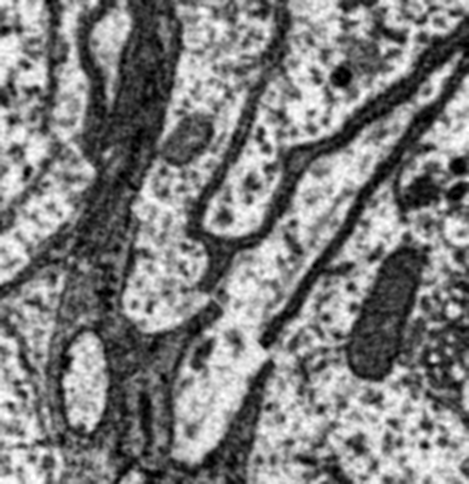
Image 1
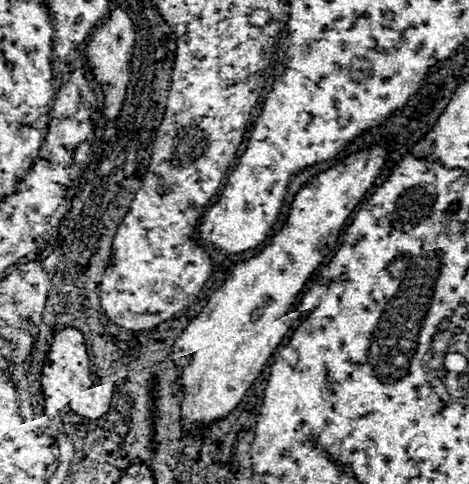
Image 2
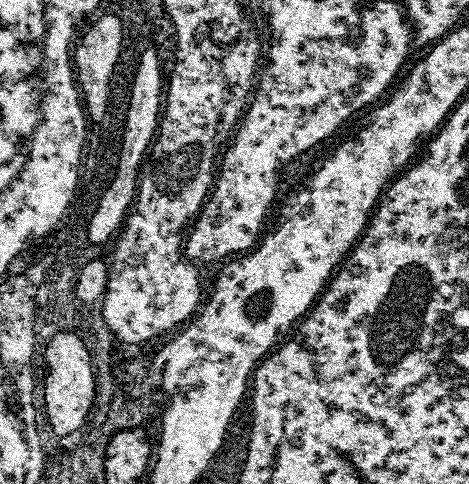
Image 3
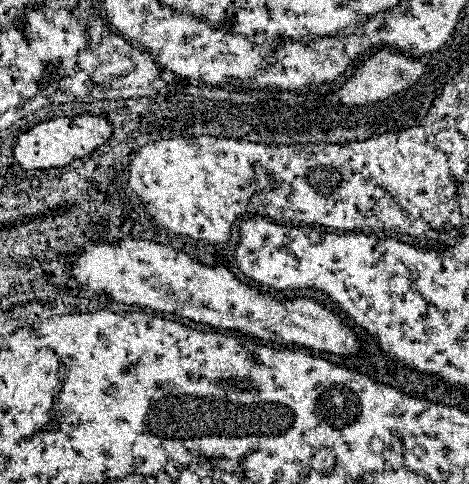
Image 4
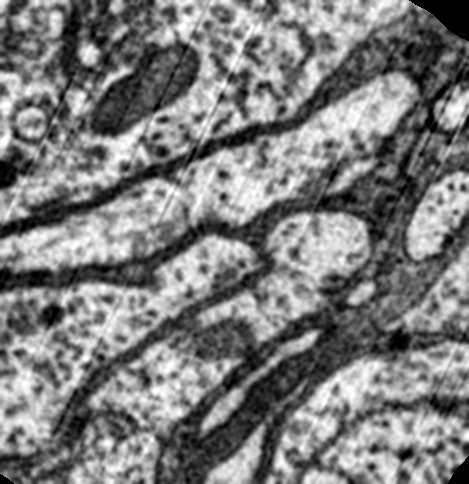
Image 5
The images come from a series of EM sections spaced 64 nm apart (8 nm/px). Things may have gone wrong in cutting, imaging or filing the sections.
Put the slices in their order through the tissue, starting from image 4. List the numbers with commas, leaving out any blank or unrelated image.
4, 2, 1, 5, 3

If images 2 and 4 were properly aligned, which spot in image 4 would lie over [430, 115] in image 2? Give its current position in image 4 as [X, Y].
[430, 392]

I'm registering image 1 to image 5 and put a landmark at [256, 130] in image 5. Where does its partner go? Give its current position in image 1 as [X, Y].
[268, 341]

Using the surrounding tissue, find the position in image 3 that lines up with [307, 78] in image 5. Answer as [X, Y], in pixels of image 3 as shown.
[269, 410]

